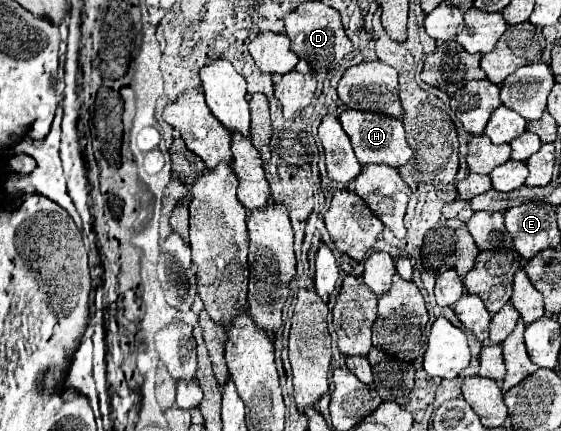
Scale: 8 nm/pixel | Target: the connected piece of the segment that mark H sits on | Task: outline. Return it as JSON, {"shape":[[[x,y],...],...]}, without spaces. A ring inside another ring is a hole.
{"shape":[[[344,110],[340,114],[340,122],[344,132],[352,140],[352,148],[360,164],[388,164],[392,168],[400,168],[402,154],[404,154],[404,162],[414,154],[404,138],[402,122],[394,116],[376,114],[376,112],[360,112],[360,110]]]}

